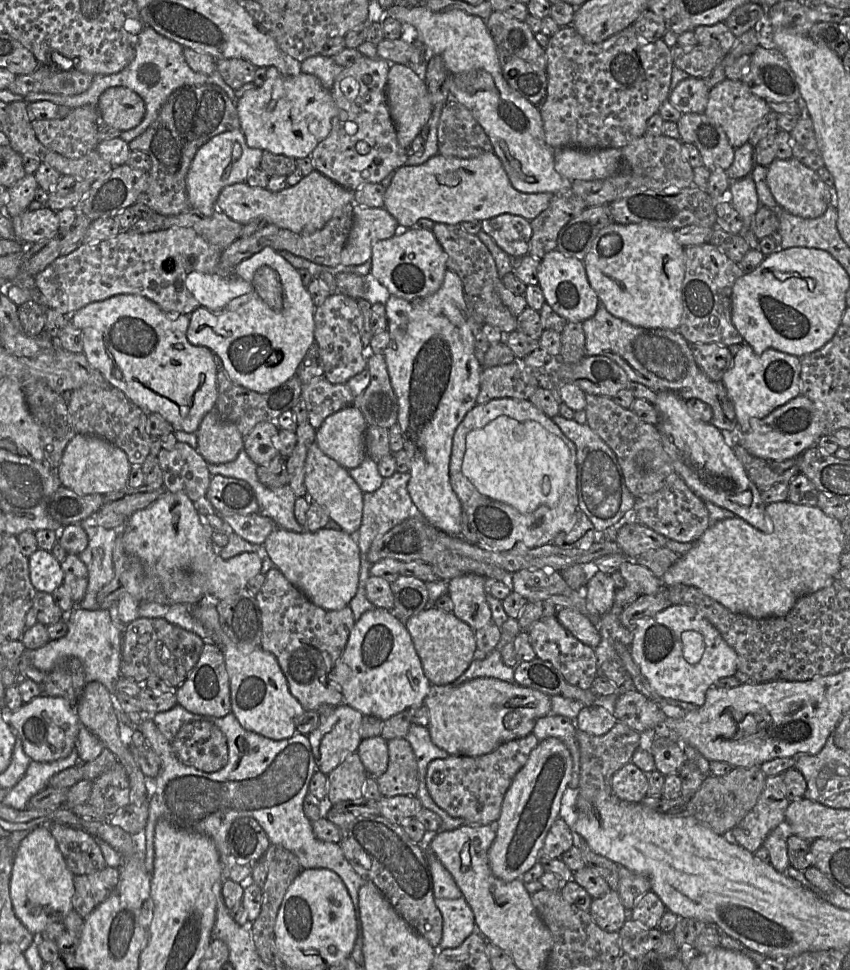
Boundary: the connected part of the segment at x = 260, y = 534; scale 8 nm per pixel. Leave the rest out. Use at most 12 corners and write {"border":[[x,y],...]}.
{"border":[[220,514],[238,536],[260,546],[278,528],[259,514]]}

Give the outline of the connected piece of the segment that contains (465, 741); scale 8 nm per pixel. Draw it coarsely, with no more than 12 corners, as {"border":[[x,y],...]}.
{"border":[[496,678],[432,686],[432,742],[476,757],[532,734],[551,696]]}

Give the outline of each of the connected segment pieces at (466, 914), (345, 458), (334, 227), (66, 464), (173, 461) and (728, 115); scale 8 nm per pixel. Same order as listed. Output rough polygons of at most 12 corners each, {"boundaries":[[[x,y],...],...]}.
{"boundaries":[[[463,897],[436,899],[443,918],[436,952],[459,947],[477,931]],[[351,406],[328,416],[315,442],[351,470],[367,457],[367,426]],[[353,204],[320,229],[296,233],[266,224],[220,258],[234,270],[265,247],[327,267],[341,265]],[[77,433],[57,475],[78,494],[128,488],[126,453]],[[178,442],[157,455],[163,483],[193,502],[212,474],[192,446]],[[740,80],[710,89],[703,114],[739,148],[769,103]]]}

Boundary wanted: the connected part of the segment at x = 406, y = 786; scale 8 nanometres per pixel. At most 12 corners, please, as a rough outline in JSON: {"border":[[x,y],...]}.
{"border":[[405,738],[387,742],[382,797],[416,796],[415,755]]}

